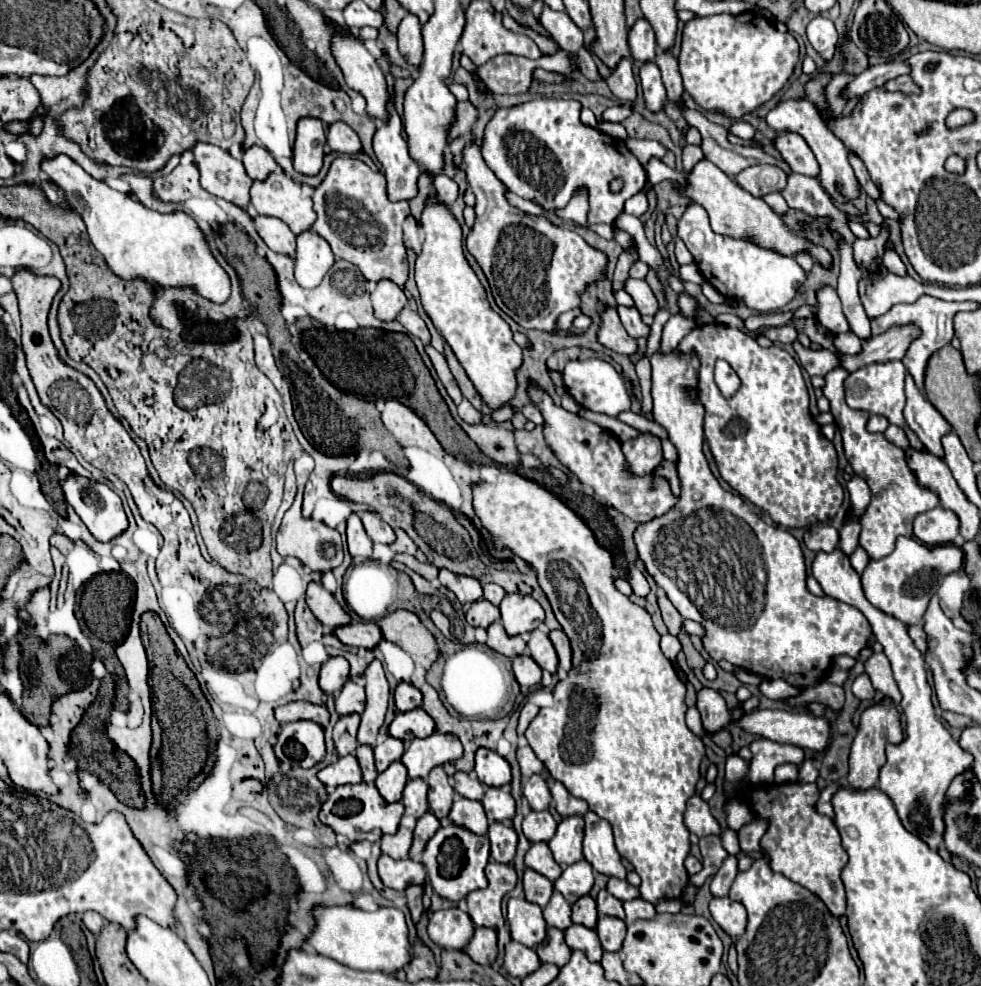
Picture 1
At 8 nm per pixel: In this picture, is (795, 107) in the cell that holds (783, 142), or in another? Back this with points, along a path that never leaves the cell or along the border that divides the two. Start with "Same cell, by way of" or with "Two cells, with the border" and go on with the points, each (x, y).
Two cells, with the border (779, 133), (794, 133), (804, 138), (809, 149), (812, 149), (812, 152), (815, 154), (816, 160), (820, 163), (821, 174), (819, 179)

